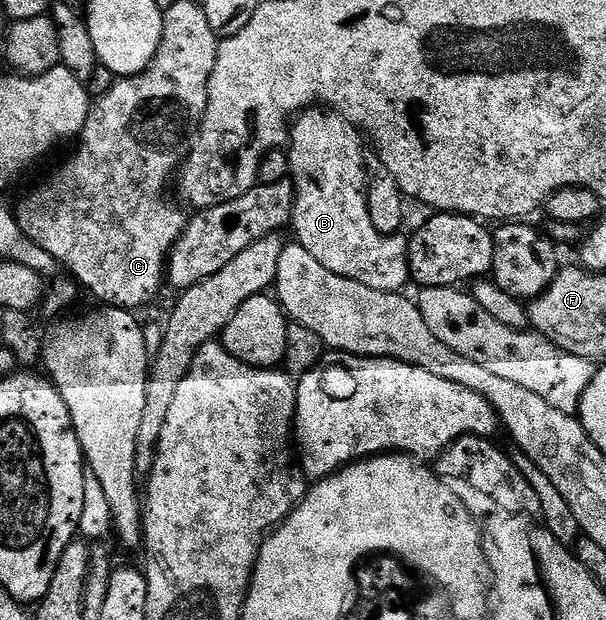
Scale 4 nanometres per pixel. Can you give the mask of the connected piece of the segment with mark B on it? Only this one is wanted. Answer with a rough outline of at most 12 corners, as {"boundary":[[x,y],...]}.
{"boundary":[[294,119],[294,241],[377,292],[411,276],[407,238],[369,220],[360,131]]}

